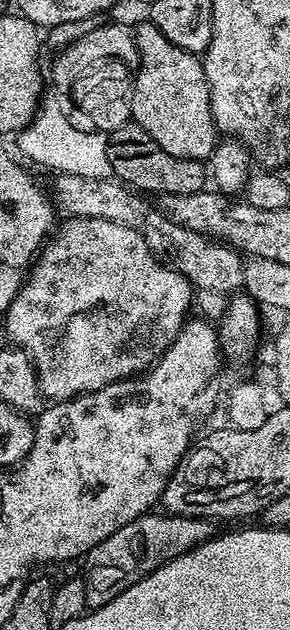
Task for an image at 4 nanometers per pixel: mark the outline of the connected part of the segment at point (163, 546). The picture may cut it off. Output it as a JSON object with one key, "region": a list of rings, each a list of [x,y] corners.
{"region":[[[149,513],[130,521],[130,525],[122,525],[118,533],[110,533],[106,541],[94,545],[94,549],[83,556],[82,578],[85,583],[85,601],[89,608],[95,609],[114,601],[114,597],[130,589],[130,585],[142,581],[162,565],[174,561],[174,557],[182,557],[182,553],[213,538],[214,523],[211,519],[156,514]]]}

